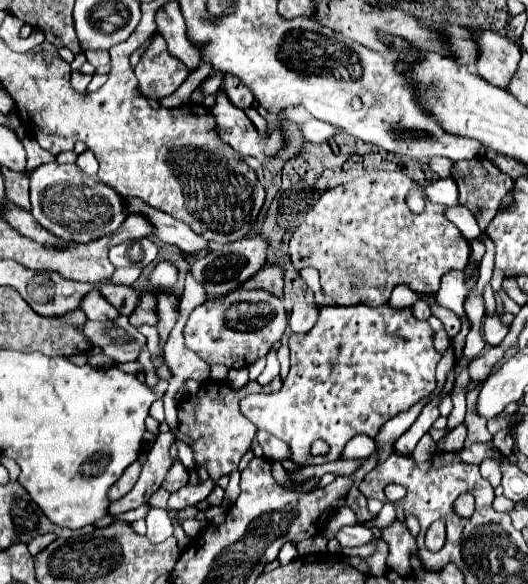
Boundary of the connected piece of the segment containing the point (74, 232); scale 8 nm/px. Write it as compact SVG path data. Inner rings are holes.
M48 162L38 166L28 174L30 178L30 200L32 200L32 216L52 234L64 238L66 242L86 244L108 236L120 228L120 224L130 216L130 210L112 190L102 184L96 176L84 174L76 164L58 164Z

